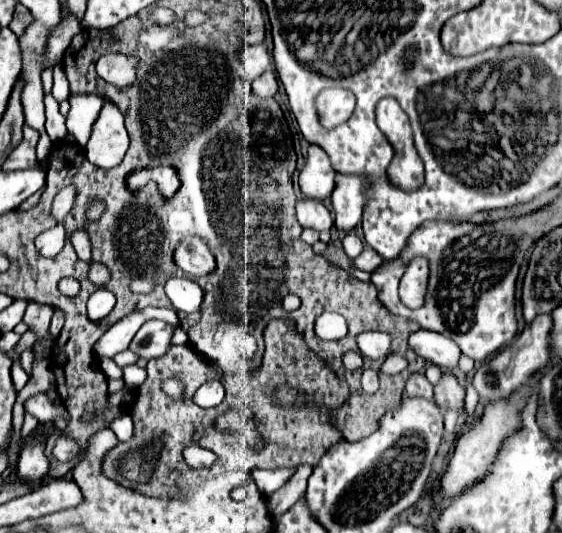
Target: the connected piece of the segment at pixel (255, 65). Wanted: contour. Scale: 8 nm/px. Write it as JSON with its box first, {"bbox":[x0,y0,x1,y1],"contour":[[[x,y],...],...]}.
{"bbox":[238,43,270,83],"contour":[[[264,43],[246,47],[242,51],[240,59],[242,59],[242,67],[238,69],[238,73],[242,73],[242,79],[248,83],[252,83],[252,79],[256,79],[256,75],[262,75],[270,67],[270,55],[268,55],[268,49]]]}

